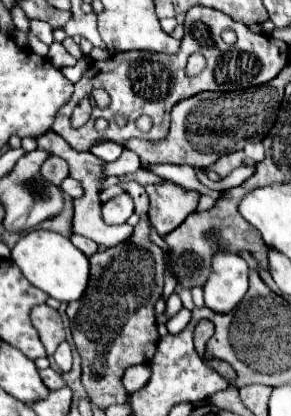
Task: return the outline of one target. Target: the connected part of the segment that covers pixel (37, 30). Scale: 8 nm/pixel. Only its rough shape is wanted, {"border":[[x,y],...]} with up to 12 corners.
{"border":[[30,21],[30,33],[52,45],[52,27],[44,21]]}

